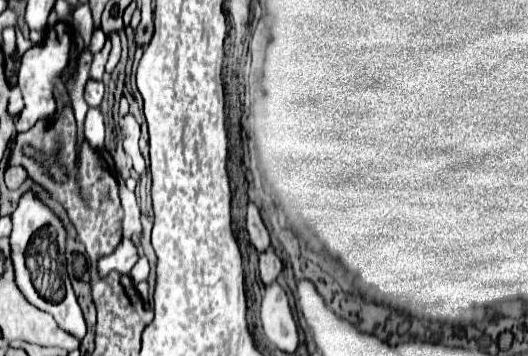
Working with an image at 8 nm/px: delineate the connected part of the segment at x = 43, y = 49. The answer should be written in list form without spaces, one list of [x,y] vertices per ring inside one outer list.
[[[58,22],[46,36],[42,46],[30,48],[24,56],[22,56],[22,64],[20,64],[20,72],[18,72],[18,86],[22,90],[24,96],[24,110],[18,116],[16,122],[16,130],[18,133],[26,132],[32,128],[40,118],[52,116],[56,110],[56,102],[54,102],[54,82],[60,78],[62,70],[68,64],[68,52],[72,46],[72,26],[66,26],[64,22]]]

